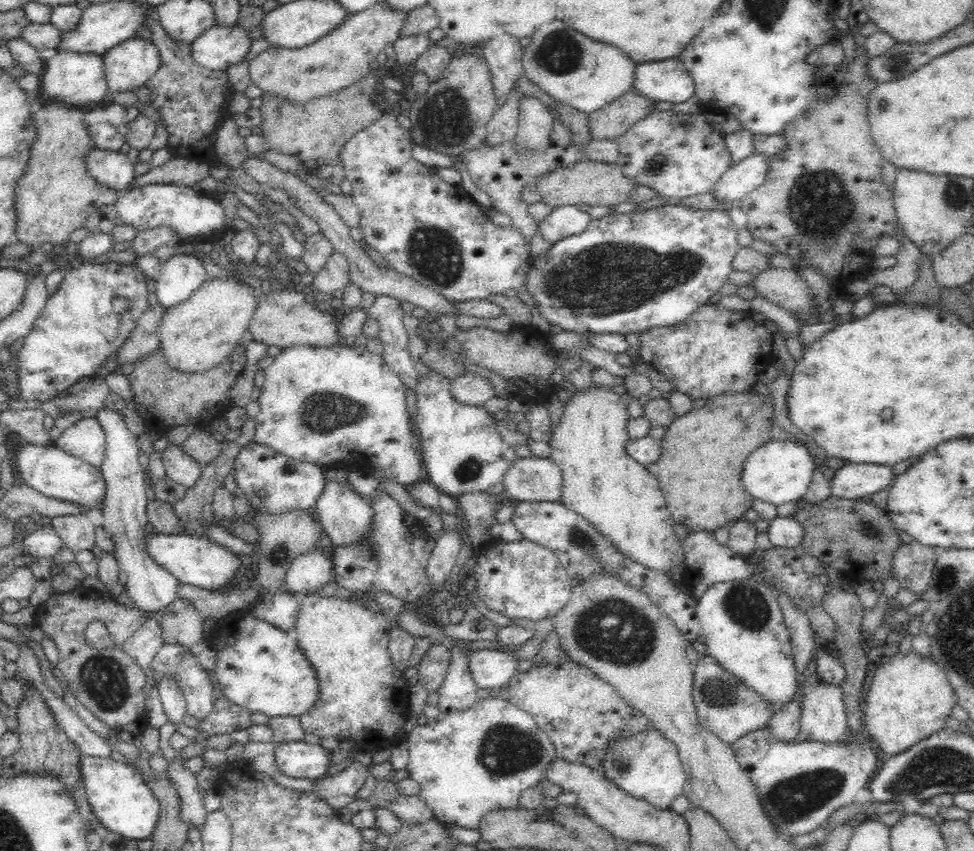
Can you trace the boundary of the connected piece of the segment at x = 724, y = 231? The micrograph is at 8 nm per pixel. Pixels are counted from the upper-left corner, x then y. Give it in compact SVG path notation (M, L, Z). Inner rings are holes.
M677 204L643 212L607 214L592 219L584 232L552 244L543 257L532 258L525 287L548 322L580 336L592 332L626 336L654 327L672 326L705 305L727 280L733 269L732 258L739 249L737 232L728 211L721 209L700 210Z

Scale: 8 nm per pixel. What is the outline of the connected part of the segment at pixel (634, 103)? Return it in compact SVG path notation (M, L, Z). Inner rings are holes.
M632 87L614 102L589 113L588 124L591 139L614 140L624 135L635 122L654 111L655 100L636 93Z

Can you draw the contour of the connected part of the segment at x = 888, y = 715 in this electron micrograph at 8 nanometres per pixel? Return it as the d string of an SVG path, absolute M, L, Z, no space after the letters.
M914 650L905 656L894 655L883 665L878 665L870 681L871 684L862 697L864 728L868 730L868 738L881 758L904 752L919 740L944 728L946 719L956 704L955 690L946 678L944 669L931 656L923 658Z

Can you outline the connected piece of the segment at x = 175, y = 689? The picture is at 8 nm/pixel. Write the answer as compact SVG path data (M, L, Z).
M159 678L156 685L163 712L166 714L168 722L174 724L178 730L179 726L184 726L184 716L187 713L184 695L174 679Z

